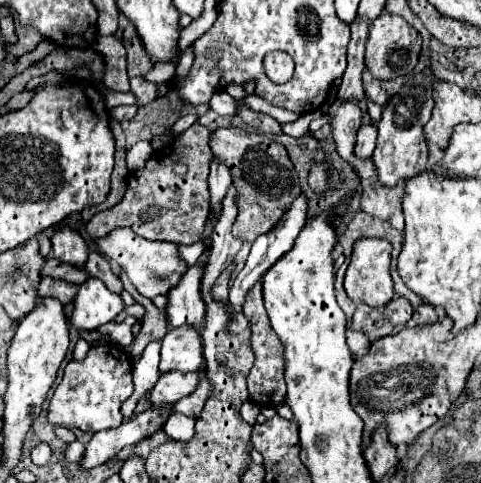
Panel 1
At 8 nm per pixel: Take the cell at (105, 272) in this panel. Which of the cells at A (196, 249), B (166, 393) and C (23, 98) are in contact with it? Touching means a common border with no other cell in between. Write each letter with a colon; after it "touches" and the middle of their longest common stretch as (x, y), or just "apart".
A: apart
B: apart
C: apart

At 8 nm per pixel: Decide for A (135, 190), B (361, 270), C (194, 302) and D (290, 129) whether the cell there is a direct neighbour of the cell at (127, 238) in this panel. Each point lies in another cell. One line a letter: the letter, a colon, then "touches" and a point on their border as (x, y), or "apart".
A: touches (137, 234)
B: apart
C: touches (177, 282)
D: apart

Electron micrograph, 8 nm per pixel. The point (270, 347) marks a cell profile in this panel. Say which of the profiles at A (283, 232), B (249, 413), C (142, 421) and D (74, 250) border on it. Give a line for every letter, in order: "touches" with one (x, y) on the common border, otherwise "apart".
A: touches (246, 293)
B: touches (254, 403)
C: apart
D: apart

